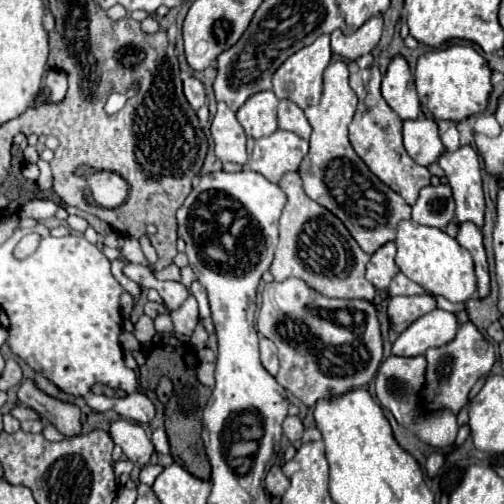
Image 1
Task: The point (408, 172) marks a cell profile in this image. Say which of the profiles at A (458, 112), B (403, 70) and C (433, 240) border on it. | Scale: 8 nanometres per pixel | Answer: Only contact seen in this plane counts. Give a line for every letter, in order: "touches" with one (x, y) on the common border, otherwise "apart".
A: apart
B: touches (387, 102)
C: apart

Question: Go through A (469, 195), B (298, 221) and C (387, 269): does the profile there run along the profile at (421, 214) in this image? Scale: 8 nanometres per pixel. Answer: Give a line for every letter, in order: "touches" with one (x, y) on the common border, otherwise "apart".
A: touches (454, 201)
B: apart
C: apart

